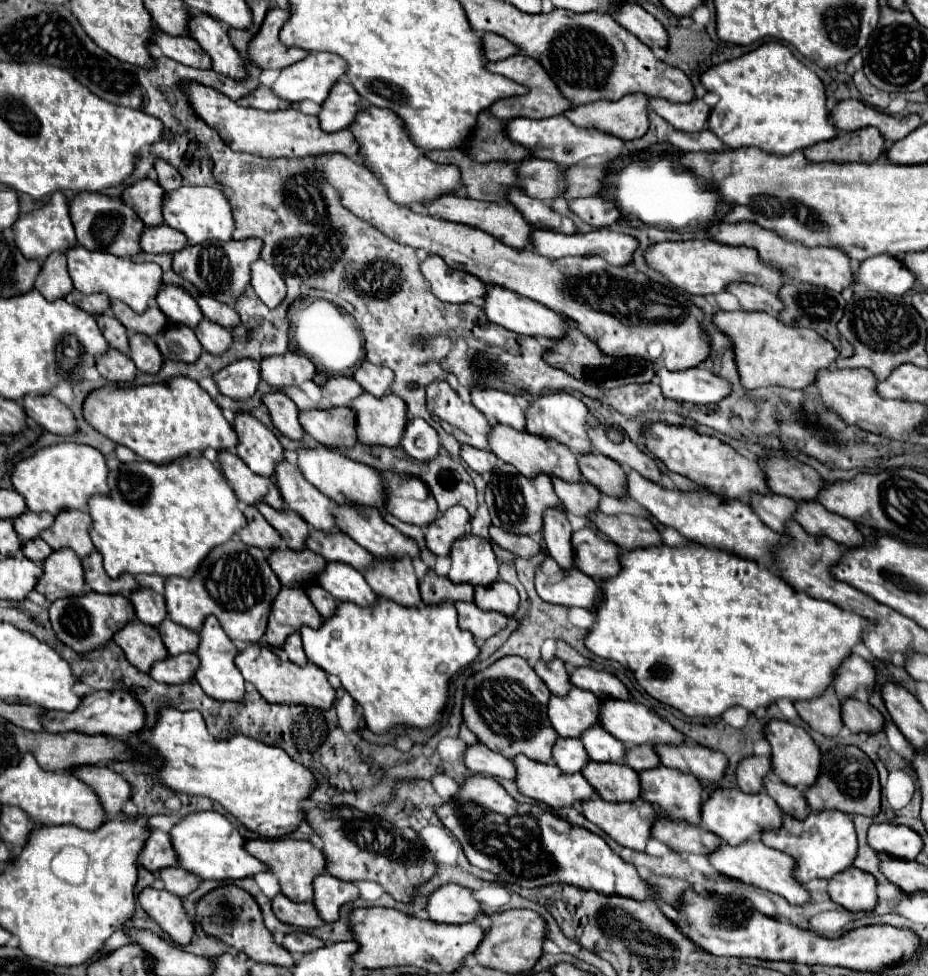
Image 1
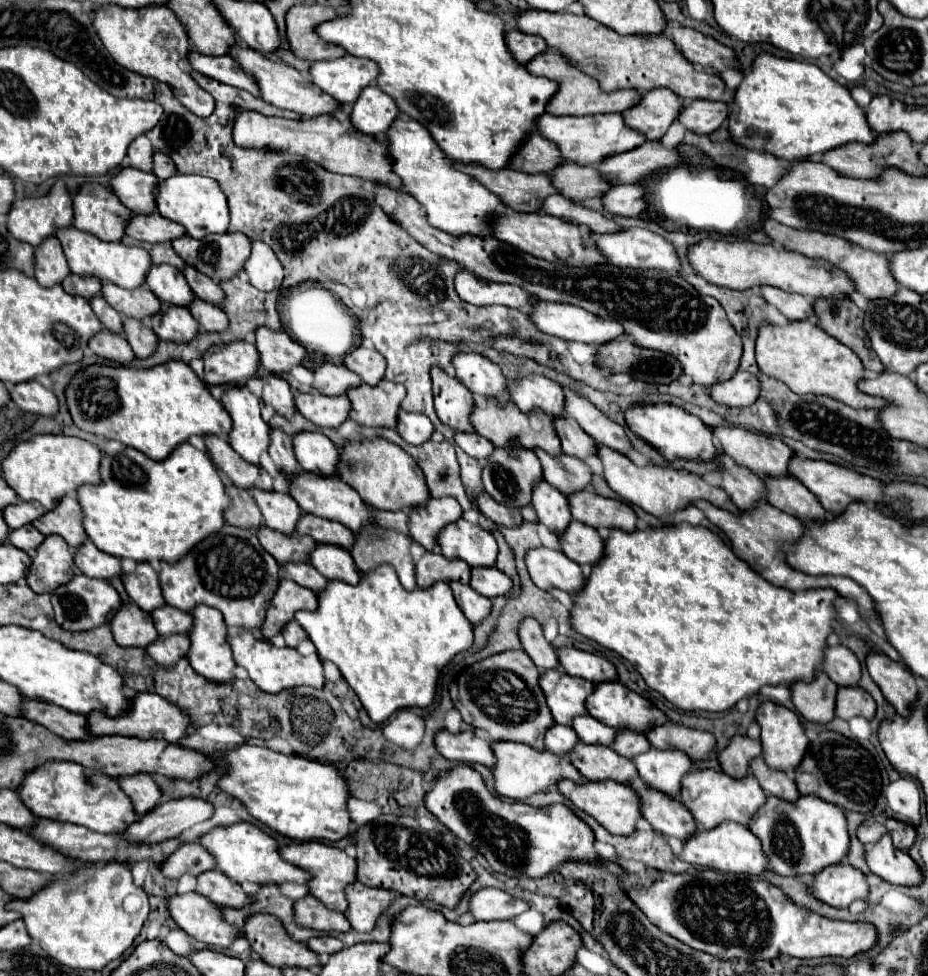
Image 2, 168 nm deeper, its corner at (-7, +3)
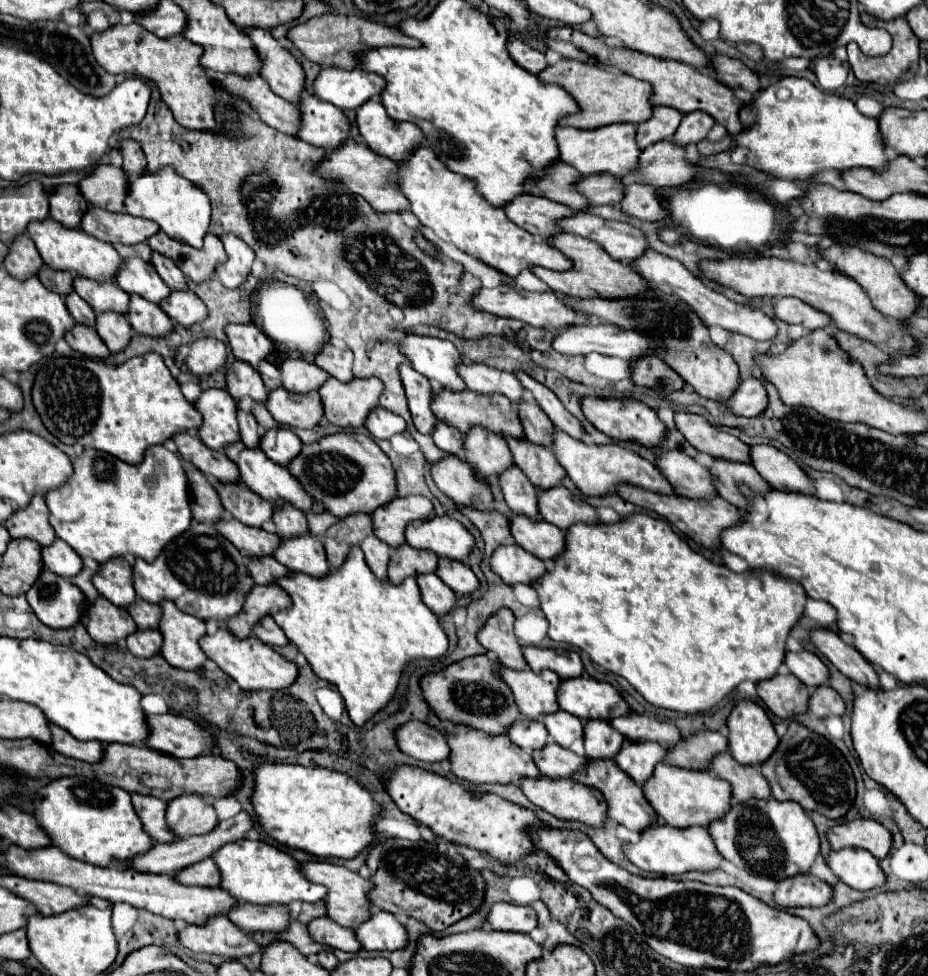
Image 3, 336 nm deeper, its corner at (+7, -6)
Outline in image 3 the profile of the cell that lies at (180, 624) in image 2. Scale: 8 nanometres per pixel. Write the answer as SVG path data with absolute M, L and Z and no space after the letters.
M136 597L136 605L130 605L126 611L136 621L138 629L156 629L160 623L160 613L162 613L160 605L146 603L140 597Z

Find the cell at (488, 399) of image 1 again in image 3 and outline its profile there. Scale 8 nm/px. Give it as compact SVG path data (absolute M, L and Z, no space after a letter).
M406 333L402 341L398 341L400 353L412 363L412 367L428 377L434 385L448 387L454 391L462 391L464 381L458 377L456 367L462 363L458 349L450 341Z

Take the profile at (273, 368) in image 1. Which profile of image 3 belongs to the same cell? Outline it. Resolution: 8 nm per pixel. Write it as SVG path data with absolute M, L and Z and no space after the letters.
M230 323L226 325L224 333L230 341L234 357L250 363L252 367L256 367L258 361L266 359L274 351L272 341L254 323Z

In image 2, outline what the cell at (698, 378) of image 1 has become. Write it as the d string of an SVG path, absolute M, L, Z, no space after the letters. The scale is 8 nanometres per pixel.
M738 370L730 380L712 384L708 396L724 406L750 406L758 398L758 378Z

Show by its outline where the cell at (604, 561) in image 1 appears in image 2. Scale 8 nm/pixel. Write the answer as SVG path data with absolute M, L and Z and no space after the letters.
M572 520L568 530L560 536L560 544L562 544L562 552L578 562L580 566L594 566L602 560L602 552L604 552L604 538L598 534L598 530Z

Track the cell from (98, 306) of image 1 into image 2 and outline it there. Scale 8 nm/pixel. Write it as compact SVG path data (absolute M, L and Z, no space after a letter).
M70 274L66 276L66 280L62 282L62 288L66 292L70 292L72 296L82 296L86 300L92 300L94 296L98 296L102 292L102 282L94 276L76 276L76 274Z

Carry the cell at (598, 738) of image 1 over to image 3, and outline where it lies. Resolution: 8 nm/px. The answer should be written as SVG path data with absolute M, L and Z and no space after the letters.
M556 711L550 715L544 715L544 725L552 739L562 745L570 747L576 739L582 739L582 721L578 717L572 717L572 713Z

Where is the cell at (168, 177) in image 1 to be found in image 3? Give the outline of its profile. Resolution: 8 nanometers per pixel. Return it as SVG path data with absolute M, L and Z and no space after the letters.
M122 139L122 143L120 143L120 153L122 153L122 159L124 159L122 169L124 169L130 177L138 177L138 175L144 173L144 169L146 169L146 159L144 159L144 153L142 153L140 145L138 145L134 139Z

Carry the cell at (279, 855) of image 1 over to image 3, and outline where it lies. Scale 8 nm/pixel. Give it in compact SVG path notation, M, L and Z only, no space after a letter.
M312 861L312 863L304 863L302 865L304 875L312 881L312 883L320 883L328 887L328 897L326 897L326 909L328 909L328 917L332 921L336 921L342 927L350 927L356 929L362 921L366 921L368 917L372 917L372 905L368 901L368 891L372 889L372 881L360 877L358 873L328 863L328 861Z

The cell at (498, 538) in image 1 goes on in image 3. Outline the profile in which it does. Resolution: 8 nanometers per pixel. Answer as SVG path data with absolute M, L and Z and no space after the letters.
M446 455L444 461L436 461L436 465L430 467L430 473L438 489L444 491L454 503L476 509L492 507L490 487L478 479L478 473L464 459Z

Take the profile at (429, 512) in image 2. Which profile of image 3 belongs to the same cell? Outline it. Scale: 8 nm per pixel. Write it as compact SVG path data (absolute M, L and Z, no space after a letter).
M422 495L412 497L394 497L388 505L372 511L372 529L390 547L400 547L404 543L404 527L422 517L434 513L432 503Z

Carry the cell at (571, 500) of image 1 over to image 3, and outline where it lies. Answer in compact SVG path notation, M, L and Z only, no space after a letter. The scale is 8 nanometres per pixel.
M504 435L504 439L512 451L514 465L518 465L524 471L524 475L532 481L534 487L550 489L560 485L566 473L562 465L556 461L550 447L532 445L530 441L516 439L512 435Z

